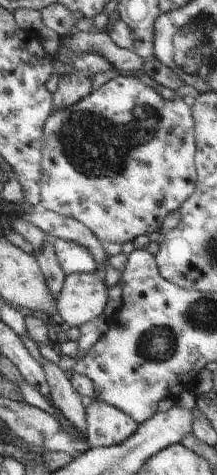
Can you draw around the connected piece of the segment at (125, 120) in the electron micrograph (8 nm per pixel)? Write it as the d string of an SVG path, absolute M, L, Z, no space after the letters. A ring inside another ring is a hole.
M122 76L114 78L106 82L100 90L86 96L74 108L58 110L52 114L52 118L48 118L48 124L44 126L44 166L42 166L44 168L44 198L42 198L40 208L82 222L102 244L126 244L126 242L134 242L140 236L152 236L154 230L162 226L162 220L166 216L170 216L172 212L176 214L184 206L184 202L188 202L188 198L196 194L198 178L200 178L200 172L196 166L196 154L198 154L196 120L194 120L192 108L186 106L186 102L164 100L164 96L156 88L148 86L142 78L122 78Z

